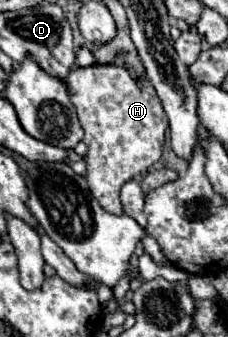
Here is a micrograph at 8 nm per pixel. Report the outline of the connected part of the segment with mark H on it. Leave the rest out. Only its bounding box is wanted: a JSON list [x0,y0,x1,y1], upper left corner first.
[67,65,169,215]

